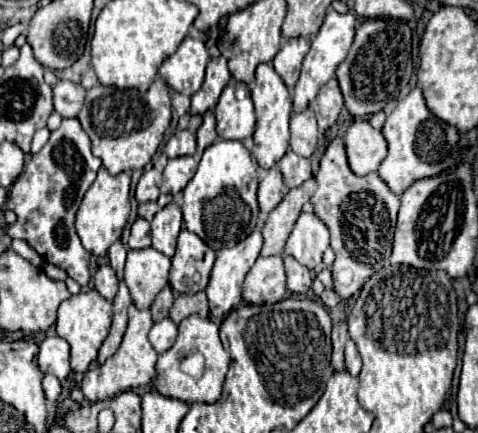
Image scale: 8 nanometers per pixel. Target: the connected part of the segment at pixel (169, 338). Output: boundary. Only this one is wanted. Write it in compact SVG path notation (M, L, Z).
M167 317L161 323L155 323L149 331L149 343L157 353L165 353L167 349L173 347L177 339L177 325Z

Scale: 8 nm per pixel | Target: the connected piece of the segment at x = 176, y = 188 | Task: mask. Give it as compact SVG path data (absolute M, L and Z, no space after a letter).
M193 157L171 159L163 173L163 191L177 195L185 187L185 183L189 183L193 171L197 171L197 161Z

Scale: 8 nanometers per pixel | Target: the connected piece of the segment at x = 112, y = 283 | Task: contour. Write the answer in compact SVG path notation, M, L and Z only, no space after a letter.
M101 265L97 269L97 273L93 275L95 281L95 291L105 297L107 301L113 301L113 297L117 295L117 277L115 271L109 265Z

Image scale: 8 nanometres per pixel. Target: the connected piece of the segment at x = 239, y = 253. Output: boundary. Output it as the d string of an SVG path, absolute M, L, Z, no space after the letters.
M257 229L257 231L253 231L253 235L247 235L235 247L227 247L227 249L221 249L217 253L217 259L215 259L211 277L209 277L209 285L205 287L205 293L207 293L207 299L209 299L209 313L211 313L211 317L221 319L221 317L231 313L241 303L243 279L245 279L247 271L253 267L255 259L259 257L261 247L263 247L263 237L261 237L261 231Z

